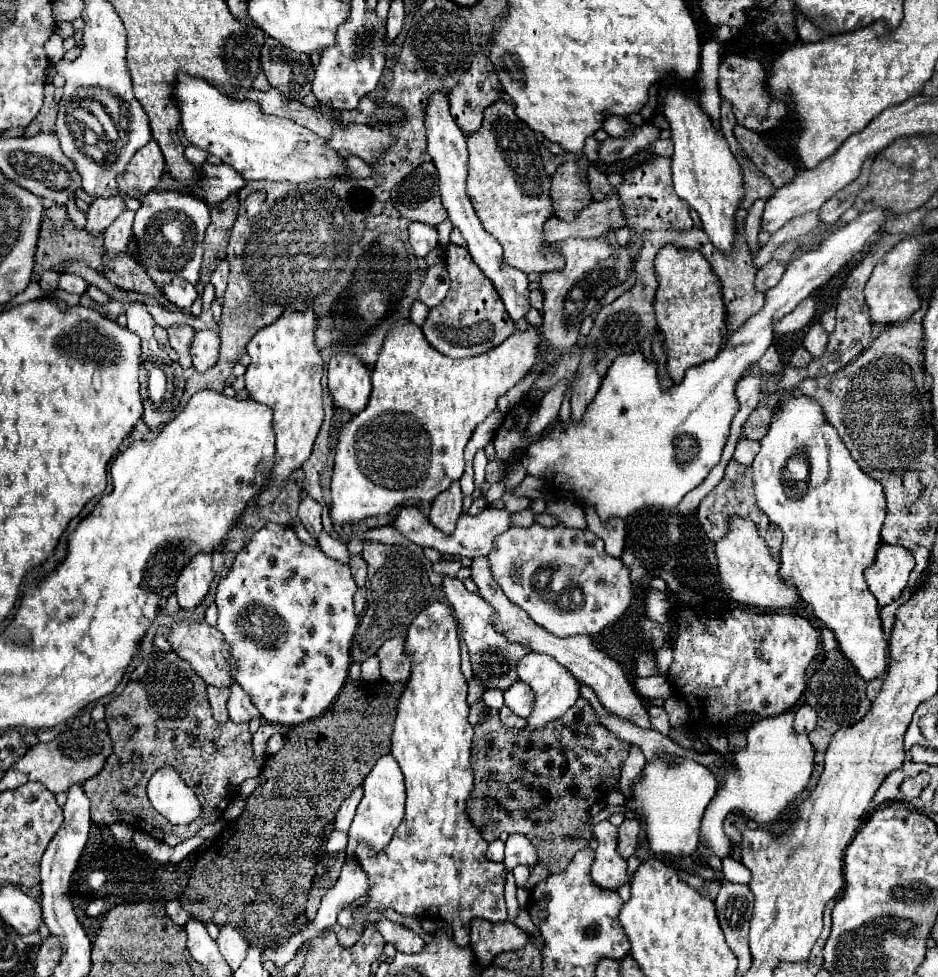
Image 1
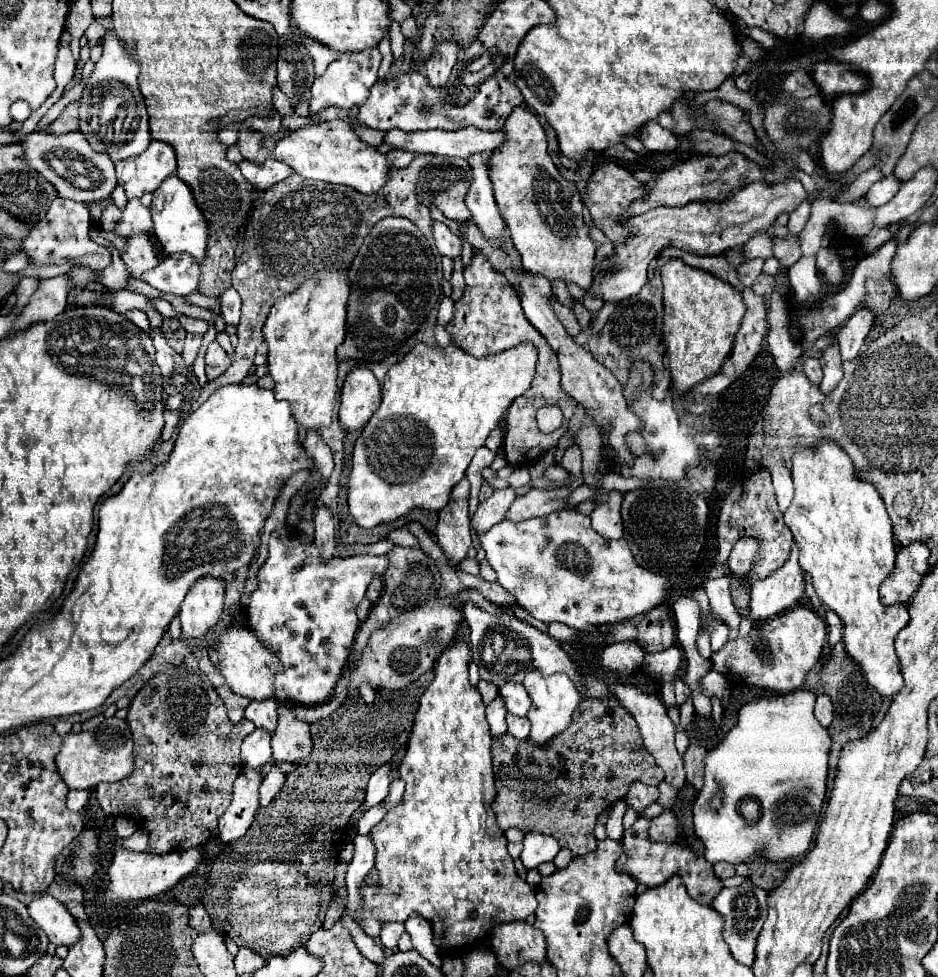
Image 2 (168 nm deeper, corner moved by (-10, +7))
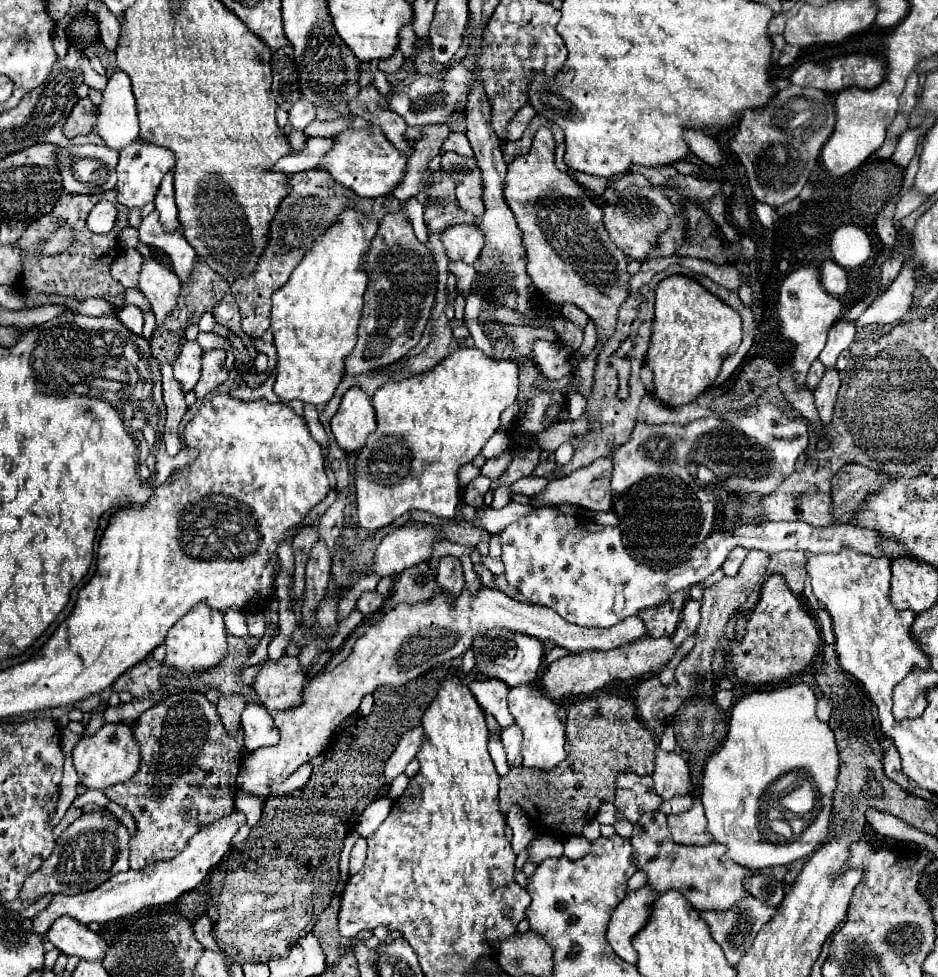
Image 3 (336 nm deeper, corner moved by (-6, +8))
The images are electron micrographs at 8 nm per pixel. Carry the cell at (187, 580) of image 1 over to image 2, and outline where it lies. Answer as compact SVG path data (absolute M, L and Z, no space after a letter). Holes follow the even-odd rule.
M202 577L192 585L182 601L182 637L196 639L206 635L220 619L224 609L224 585L216 577Z

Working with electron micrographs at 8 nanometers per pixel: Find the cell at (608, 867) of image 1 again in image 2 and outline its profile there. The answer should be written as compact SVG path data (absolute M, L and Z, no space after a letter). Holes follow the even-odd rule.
M638 817L638 821L624 831L622 835L622 855L616 861L616 867L622 873L632 875L638 883L644 883L646 887L658 887L662 885L668 877L672 877L674 873L680 873L688 893L692 899L700 901L700 903L712 903L712 899L718 895L718 891L722 889L722 883L718 881L718 877L714 875L712 863L708 863L704 857L696 857L690 849L680 847L680 845L670 845L670 843L652 843L648 839L648 827L650 827L650 819Z

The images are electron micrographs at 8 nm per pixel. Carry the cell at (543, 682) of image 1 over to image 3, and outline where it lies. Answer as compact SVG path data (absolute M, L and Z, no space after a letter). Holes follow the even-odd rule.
M516 686L510 688L508 708L514 716L516 726L522 730L522 764L536 770L552 770L566 758L564 750L564 724L556 716L560 704L546 698L536 686Z

